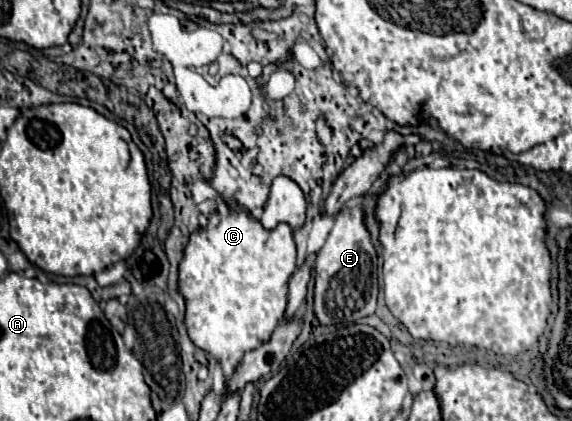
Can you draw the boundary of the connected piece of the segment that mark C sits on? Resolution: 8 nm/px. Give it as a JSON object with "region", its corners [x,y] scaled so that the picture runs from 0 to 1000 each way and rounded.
{"region":[[[411,489],[397,513],[372,504],[358,542],[334,556],[320,618],[313,622],[313,694],[323,708],[323,774],[330,803],[341,822],[372,841],[397,898],[404,898],[411,869],[421,860],[421,846],[432,831],[449,827],[456,812],[467,812],[481,774],[491,765],[502,727],[502,670],[516,641],[516,575],[509,537],[491,527],[481,546],[463,546],[453,523],[446,523],[432,499]]]}

